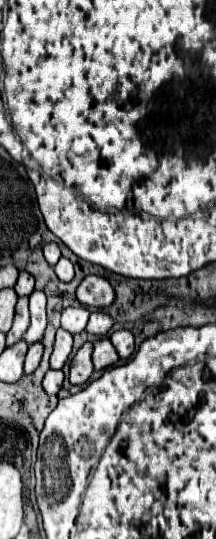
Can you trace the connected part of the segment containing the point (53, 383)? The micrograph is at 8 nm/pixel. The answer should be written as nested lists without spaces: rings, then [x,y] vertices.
[[[50,369],[50,371],[44,375],[44,381],[42,381],[44,391],[46,391],[48,395],[56,395],[56,393],[60,391],[60,387],[62,387],[62,381],[64,381],[64,373]]]

